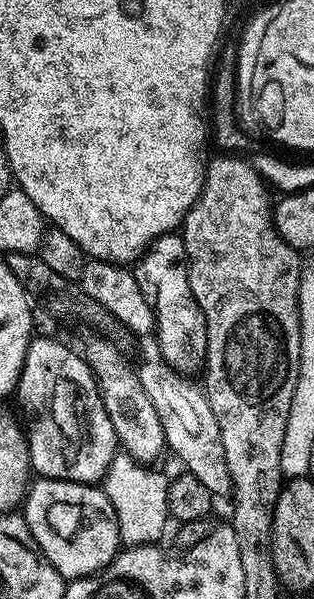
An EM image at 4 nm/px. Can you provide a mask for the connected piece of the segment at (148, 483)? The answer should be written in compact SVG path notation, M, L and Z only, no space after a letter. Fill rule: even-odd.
M118 454L113 457L111 466L105 474L103 491L117 515L122 545L153 546L165 532L165 520L170 519L167 502L169 480L163 473L152 472L153 470L152 467L138 464L128 454Z

